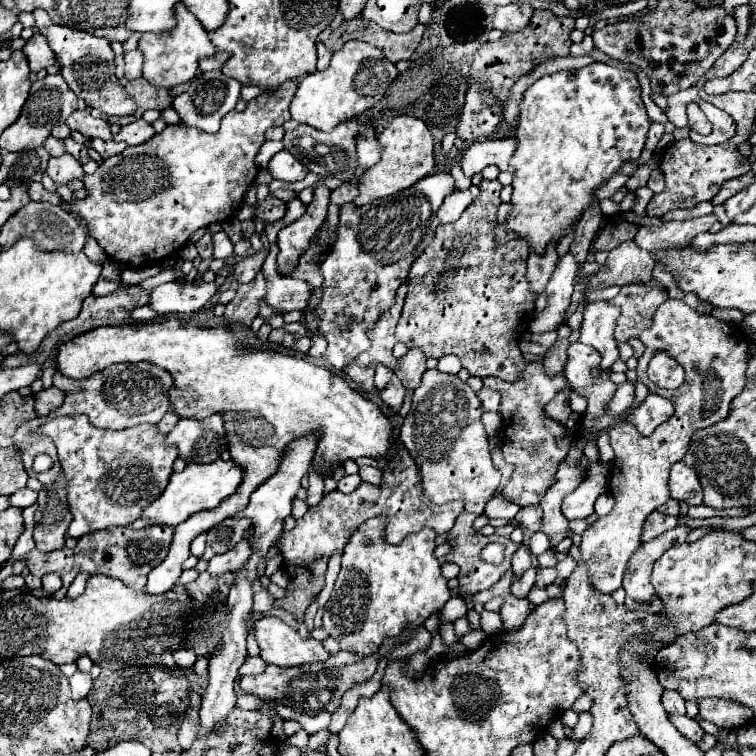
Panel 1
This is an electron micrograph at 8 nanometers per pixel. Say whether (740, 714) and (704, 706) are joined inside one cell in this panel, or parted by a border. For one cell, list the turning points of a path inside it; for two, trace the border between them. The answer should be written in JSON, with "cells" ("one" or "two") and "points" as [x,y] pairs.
{"cells":"one","points":[[720,715]]}

